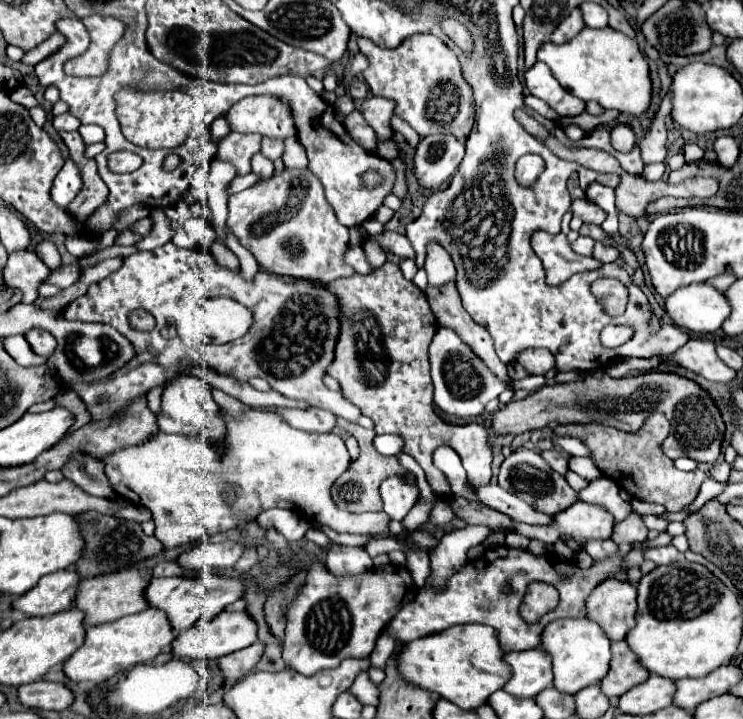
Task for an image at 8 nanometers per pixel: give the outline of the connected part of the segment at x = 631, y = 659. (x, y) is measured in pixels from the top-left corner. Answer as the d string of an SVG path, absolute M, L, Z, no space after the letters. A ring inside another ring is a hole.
M625 640L613 642L611 650L613 650L611 668L609 668L609 674L599 682L599 686L607 698L615 700L615 698L623 696L627 690L631 690L633 686L647 680L649 672L647 672L647 668L643 668L639 664L639 658L631 652L631 648L627 646Z

